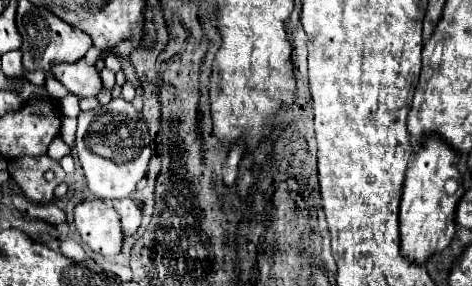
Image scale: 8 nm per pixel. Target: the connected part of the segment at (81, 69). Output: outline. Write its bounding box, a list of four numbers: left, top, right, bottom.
[51,61,103,97]

